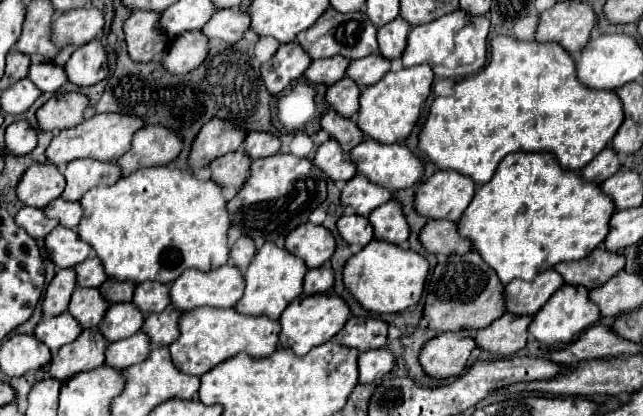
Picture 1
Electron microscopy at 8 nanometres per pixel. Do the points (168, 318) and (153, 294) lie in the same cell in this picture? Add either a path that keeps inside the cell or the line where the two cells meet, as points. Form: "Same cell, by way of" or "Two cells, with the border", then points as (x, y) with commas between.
Two cells, with the border (145, 315), (147, 313), (162, 312), (164, 308), (167, 308), (170, 305)

